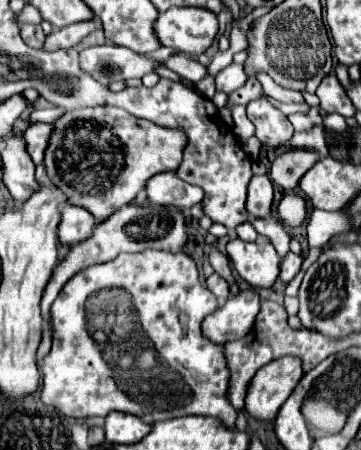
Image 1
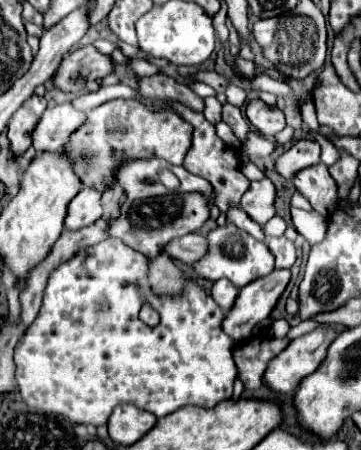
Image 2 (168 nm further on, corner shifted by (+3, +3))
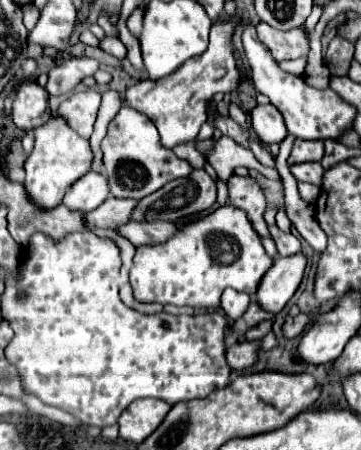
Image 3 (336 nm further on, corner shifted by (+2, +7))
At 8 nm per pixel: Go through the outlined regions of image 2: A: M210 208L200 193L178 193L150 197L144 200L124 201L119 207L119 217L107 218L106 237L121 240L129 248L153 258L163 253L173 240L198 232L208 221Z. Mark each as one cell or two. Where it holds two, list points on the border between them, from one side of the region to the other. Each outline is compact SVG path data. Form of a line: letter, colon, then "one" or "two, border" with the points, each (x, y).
A: one

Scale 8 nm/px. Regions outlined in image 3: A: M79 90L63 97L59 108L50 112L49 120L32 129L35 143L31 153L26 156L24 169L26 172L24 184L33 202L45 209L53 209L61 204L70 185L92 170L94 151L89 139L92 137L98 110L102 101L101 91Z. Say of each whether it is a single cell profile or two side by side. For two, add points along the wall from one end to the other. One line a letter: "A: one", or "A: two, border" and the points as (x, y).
A: two, border (54, 109), (82, 136), (88, 139)

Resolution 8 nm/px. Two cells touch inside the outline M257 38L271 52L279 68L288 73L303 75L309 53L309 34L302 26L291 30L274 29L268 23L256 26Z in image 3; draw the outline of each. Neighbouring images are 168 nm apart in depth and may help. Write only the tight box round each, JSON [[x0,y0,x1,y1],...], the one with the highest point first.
[[256,23,309,62],[278,56,307,75]]

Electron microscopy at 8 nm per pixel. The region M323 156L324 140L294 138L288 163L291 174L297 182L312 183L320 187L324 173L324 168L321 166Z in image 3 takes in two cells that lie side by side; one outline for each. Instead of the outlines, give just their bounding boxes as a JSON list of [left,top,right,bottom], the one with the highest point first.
[[288,138,324,166],[290,162,324,187]]

